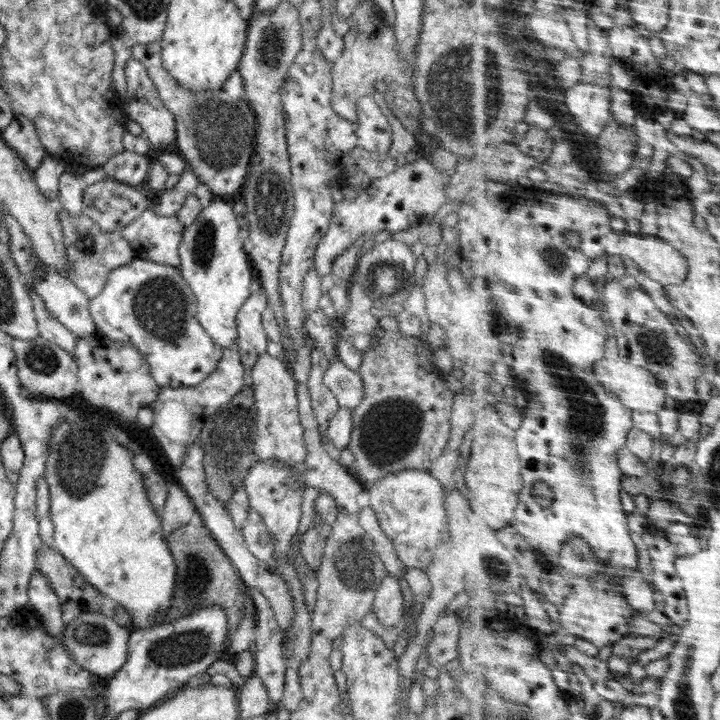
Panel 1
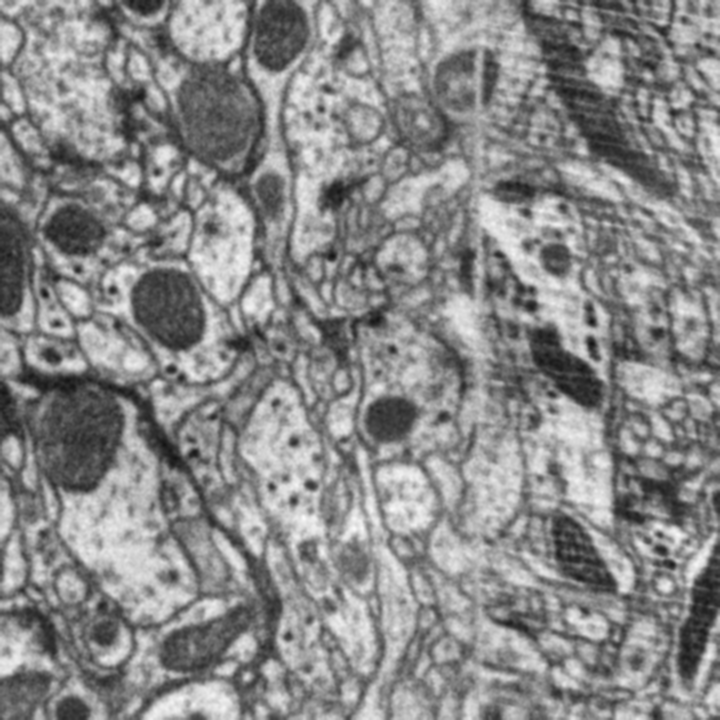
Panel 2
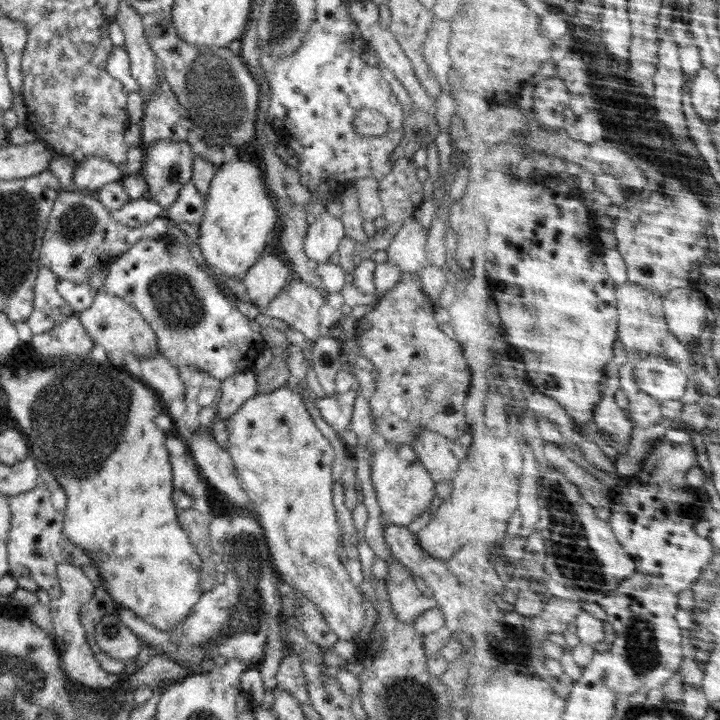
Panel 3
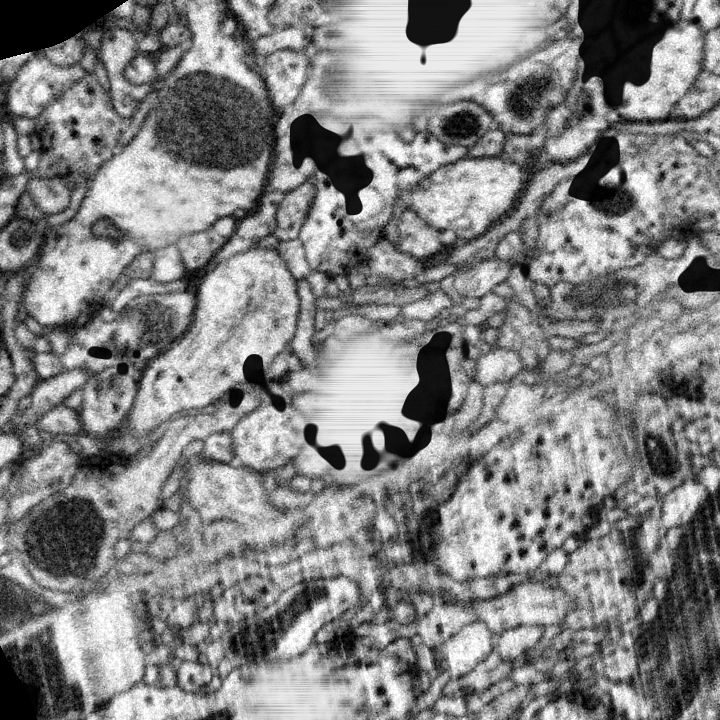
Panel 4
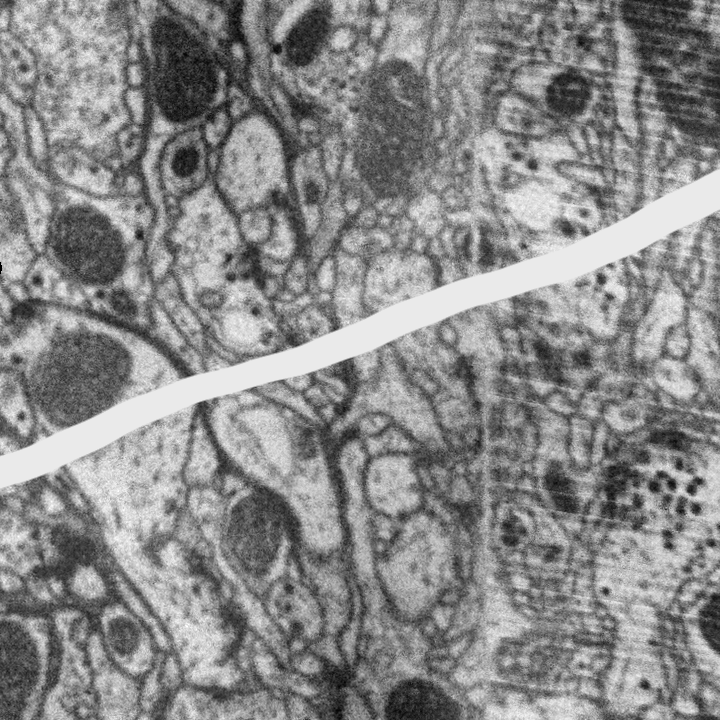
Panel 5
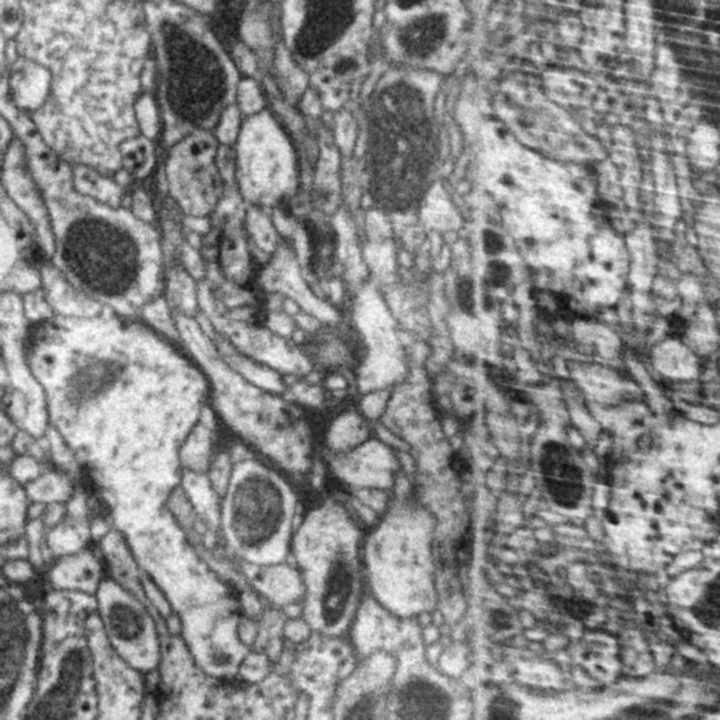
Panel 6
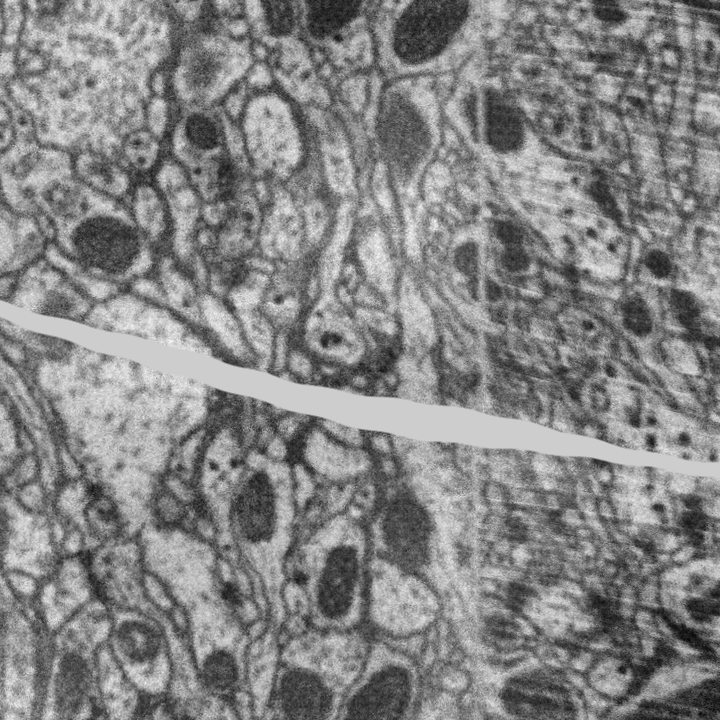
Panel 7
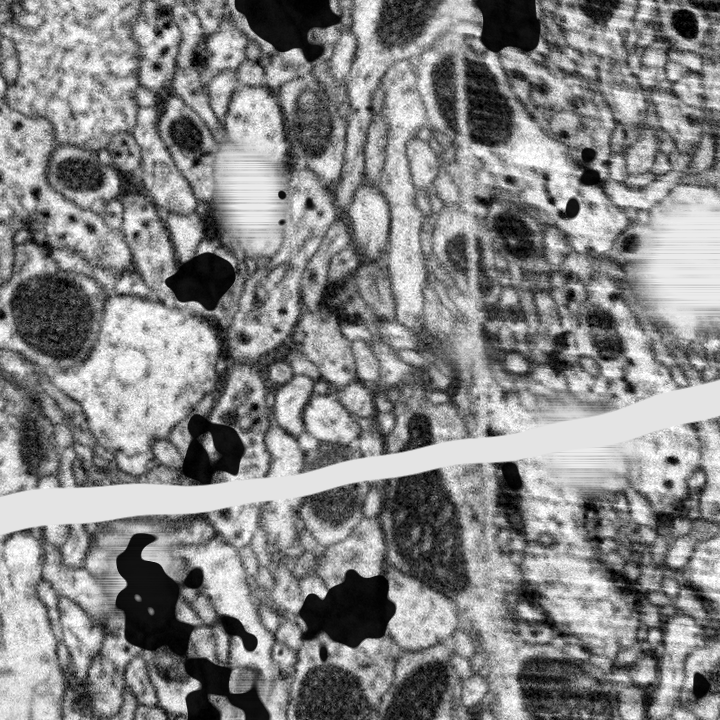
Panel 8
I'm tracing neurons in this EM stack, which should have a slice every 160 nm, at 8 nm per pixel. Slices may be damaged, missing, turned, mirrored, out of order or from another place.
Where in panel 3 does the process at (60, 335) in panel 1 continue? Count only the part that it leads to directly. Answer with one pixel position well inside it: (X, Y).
(50, 309)

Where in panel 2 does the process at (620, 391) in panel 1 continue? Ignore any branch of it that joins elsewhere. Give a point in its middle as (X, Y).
(652, 385)

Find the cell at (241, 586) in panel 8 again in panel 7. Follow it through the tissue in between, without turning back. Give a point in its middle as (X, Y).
(127, 394)

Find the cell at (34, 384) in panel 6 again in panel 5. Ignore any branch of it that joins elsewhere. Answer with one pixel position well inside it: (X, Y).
(8, 389)

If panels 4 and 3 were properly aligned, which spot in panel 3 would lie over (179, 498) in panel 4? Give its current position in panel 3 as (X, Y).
(417, 581)

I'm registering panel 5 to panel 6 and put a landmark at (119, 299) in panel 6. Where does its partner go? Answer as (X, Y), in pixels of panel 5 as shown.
(111, 281)

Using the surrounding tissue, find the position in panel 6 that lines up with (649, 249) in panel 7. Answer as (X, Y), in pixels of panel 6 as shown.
(648, 252)

